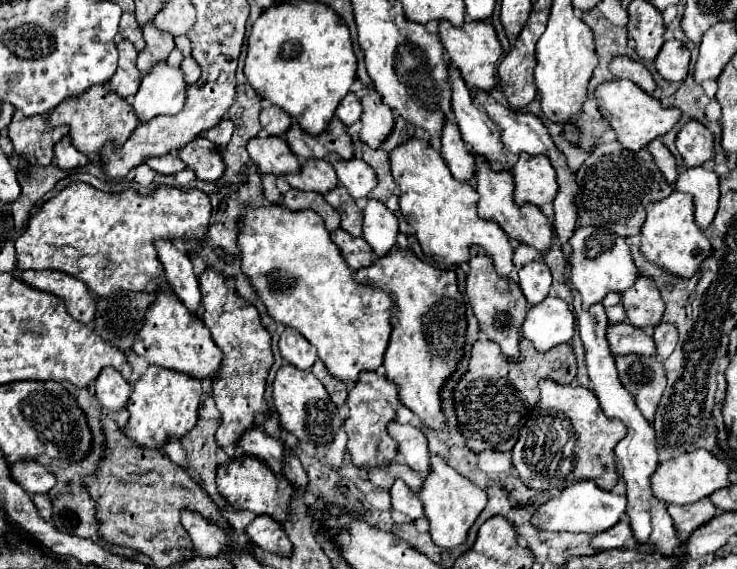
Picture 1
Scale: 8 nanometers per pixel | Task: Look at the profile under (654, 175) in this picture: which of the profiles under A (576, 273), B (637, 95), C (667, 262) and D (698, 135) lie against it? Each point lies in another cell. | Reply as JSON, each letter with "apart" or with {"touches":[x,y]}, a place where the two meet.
{"A":{"touches":[603,228]},"B":{"touches":[627,147]},"C":{"touches":[648,204]},"D":"apart"}

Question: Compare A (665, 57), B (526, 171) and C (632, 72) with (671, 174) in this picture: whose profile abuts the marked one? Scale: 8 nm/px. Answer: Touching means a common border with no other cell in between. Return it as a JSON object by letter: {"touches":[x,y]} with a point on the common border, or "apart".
{"A":"apart","B":"apart","C":"apart"}

